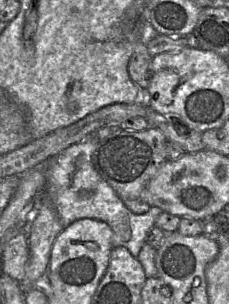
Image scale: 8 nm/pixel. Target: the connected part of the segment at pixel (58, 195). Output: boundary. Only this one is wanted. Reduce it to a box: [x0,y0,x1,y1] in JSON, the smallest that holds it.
[41,135,164,258]

